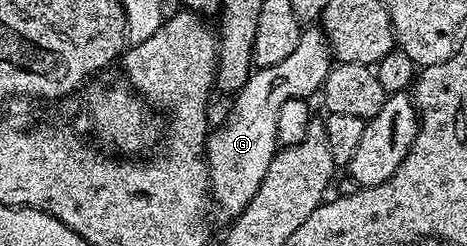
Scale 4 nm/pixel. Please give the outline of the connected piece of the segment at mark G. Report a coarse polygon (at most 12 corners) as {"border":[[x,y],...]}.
{"border":[[318,26],[252,70],[208,134],[209,195],[245,210],[273,161],[277,113],[310,100],[333,56]]}

